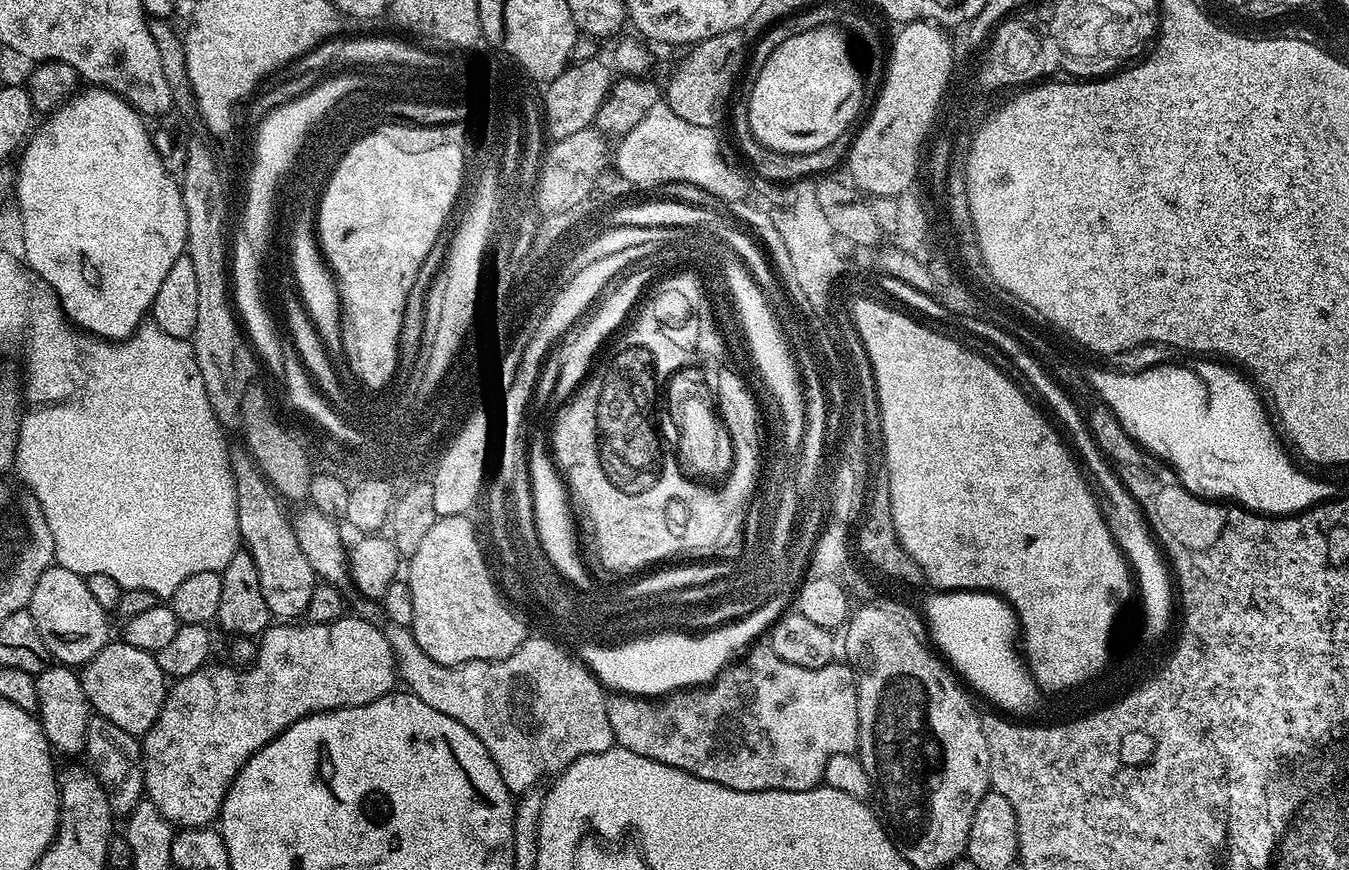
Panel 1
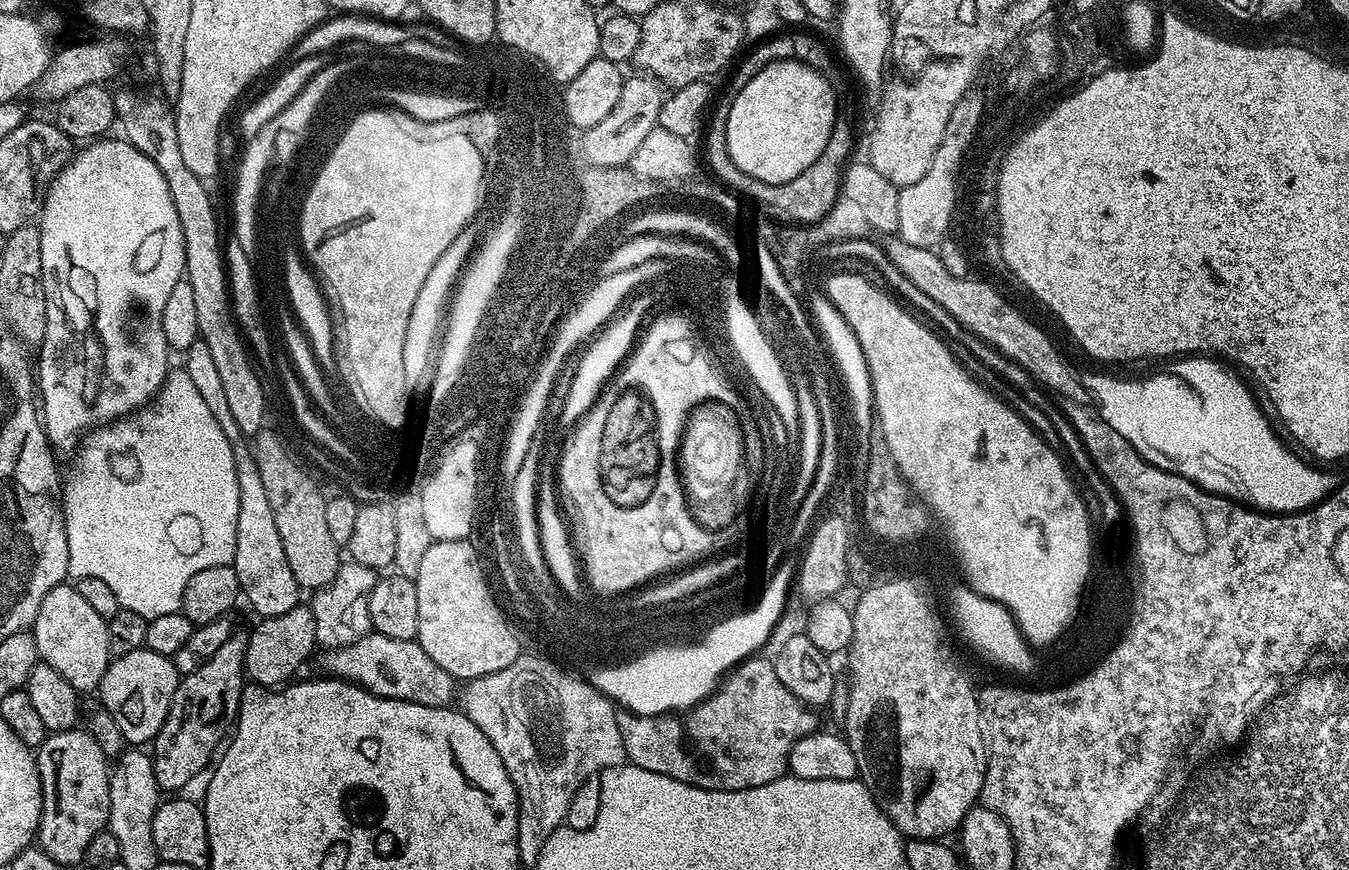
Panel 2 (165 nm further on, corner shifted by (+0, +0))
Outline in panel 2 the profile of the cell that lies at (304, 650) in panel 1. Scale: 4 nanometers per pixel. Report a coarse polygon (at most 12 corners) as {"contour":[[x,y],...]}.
{"contour":[[367,632],[323,653],[329,677],[447,708],[458,682],[416,640]]}

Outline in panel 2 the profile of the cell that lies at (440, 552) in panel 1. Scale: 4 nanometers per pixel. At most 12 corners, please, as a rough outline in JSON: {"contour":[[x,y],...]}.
{"contour":[[468,544],[422,557],[416,640],[457,682],[522,655]]}

